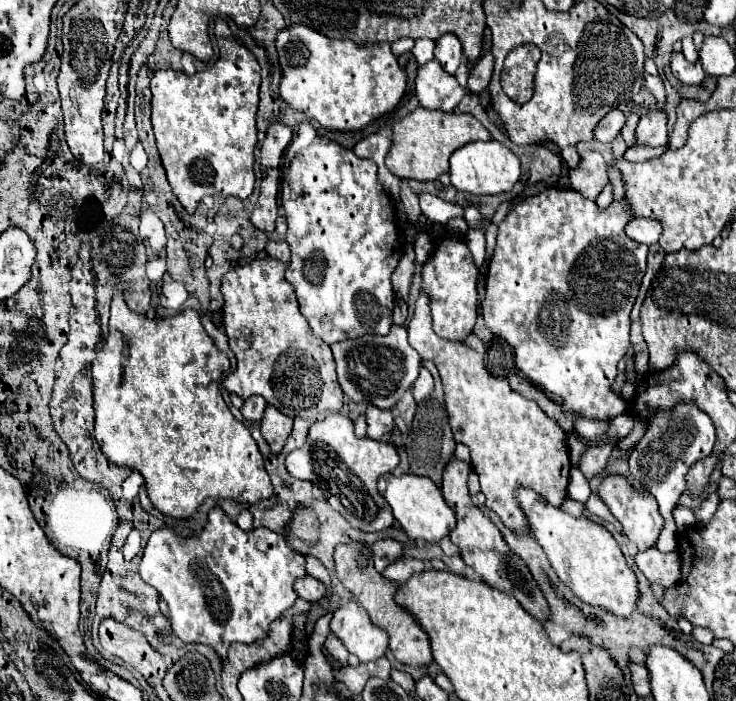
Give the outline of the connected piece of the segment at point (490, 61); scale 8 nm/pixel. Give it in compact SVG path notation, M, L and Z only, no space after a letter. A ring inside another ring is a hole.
M484 54L474 68L470 70L470 78L468 78L468 90L472 90L474 94L480 94L482 90L488 88L490 78L492 78L492 70L494 70L494 58L492 54Z

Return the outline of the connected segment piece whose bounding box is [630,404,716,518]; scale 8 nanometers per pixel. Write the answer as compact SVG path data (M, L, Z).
M676 404L676 408L656 410L648 418L648 430L630 456L630 476L656 496L664 518L672 518L672 510L680 494L686 490L686 474L690 466L712 454L714 440L714 424L710 416L696 408L696 404Z

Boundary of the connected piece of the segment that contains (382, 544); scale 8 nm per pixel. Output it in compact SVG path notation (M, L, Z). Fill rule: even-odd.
M384 538L374 542L372 546L372 558L374 558L374 566L378 572L384 572L384 568L392 562L396 562L398 558L402 558L402 544L396 542L394 538Z

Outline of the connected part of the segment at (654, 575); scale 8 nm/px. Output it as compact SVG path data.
M650 548L646 552L638 552L634 556L634 562L650 582L656 582L660 586L670 586L672 582L676 582L676 574L680 574L678 558L680 558L678 552L662 554L656 548Z

